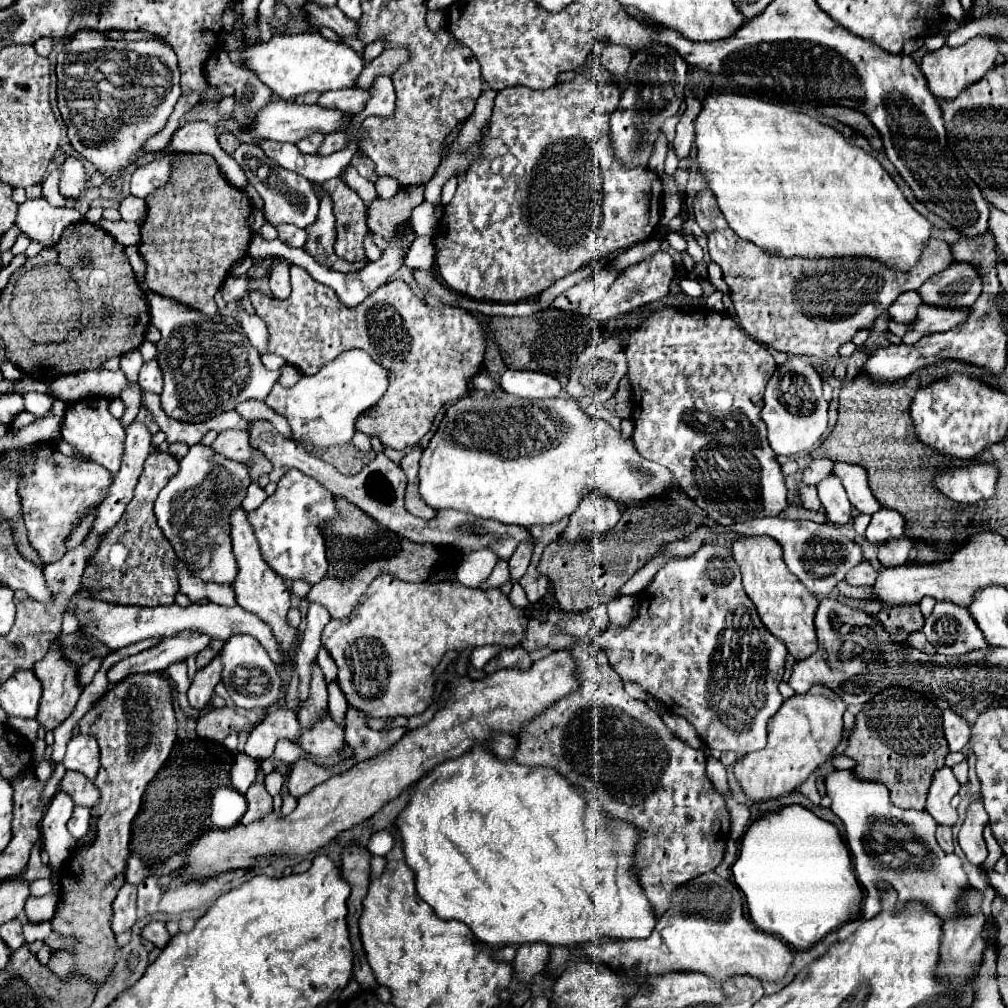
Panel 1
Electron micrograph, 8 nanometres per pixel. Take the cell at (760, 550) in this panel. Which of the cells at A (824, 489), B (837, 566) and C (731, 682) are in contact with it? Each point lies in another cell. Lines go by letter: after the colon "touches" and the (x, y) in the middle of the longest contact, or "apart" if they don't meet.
A: apart
B: touches (782, 557)
C: touches (753, 602)

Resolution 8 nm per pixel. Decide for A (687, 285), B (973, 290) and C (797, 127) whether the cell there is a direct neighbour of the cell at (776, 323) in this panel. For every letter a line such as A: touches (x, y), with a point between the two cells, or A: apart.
A: apart
B: touches (935, 274)
C: touches (809, 259)

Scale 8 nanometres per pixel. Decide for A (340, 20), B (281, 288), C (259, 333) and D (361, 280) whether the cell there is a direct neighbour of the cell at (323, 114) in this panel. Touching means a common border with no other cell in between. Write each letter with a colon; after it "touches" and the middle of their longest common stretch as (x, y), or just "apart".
A: apart
B: apart
C: apart
D: apart

